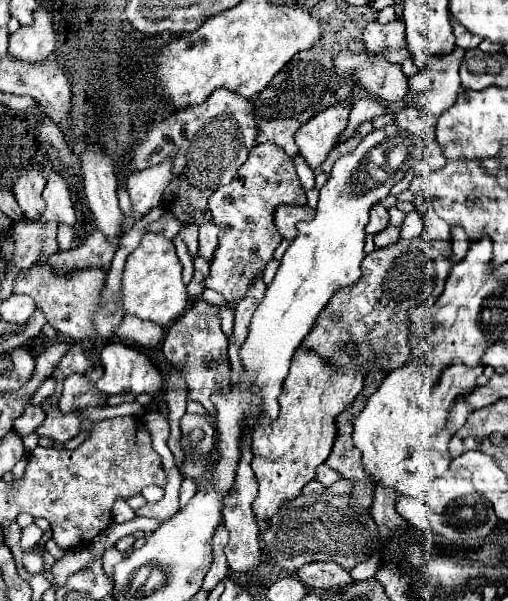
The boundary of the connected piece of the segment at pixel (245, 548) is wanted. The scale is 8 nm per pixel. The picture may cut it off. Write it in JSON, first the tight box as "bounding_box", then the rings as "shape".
{"bounding_box":[223,432,261,574],"shape":[[[249,432],[243,438],[243,448],[241,448],[241,462],[237,468],[237,478],[233,490],[225,496],[225,508],[223,508],[223,526],[229,532],[229,544],[225,546],[225,556],[229,562],[229,568],[233,572],[249,574],[259,568],[261,564],[261,550],[259,550],[259,540],[257,540],[257,520],[251,510],[251,504],[257,496],[257,480],[255,472],[251,470],[251,440]]]}

